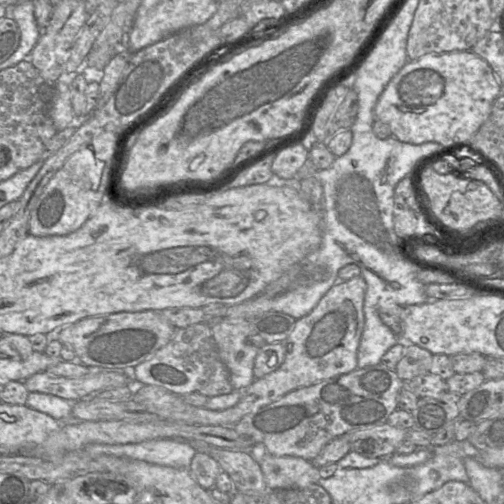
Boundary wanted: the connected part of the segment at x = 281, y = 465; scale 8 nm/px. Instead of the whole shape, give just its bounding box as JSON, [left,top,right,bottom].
[259,453,321,489]

